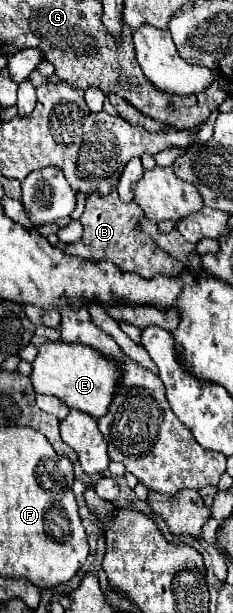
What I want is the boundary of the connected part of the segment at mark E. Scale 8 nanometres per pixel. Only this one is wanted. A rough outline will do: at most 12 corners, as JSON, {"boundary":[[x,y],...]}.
{"boundary":[[46,342],[38,394],[94,418],[116,396],[116,364],[84,344]]}

